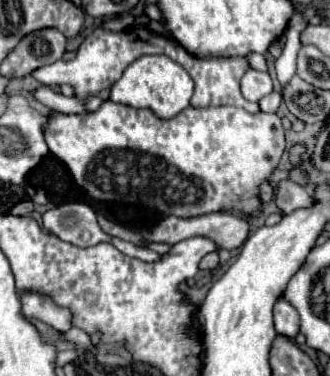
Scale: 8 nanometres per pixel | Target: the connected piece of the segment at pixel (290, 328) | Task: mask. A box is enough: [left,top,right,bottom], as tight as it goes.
[275,295,299,337]

